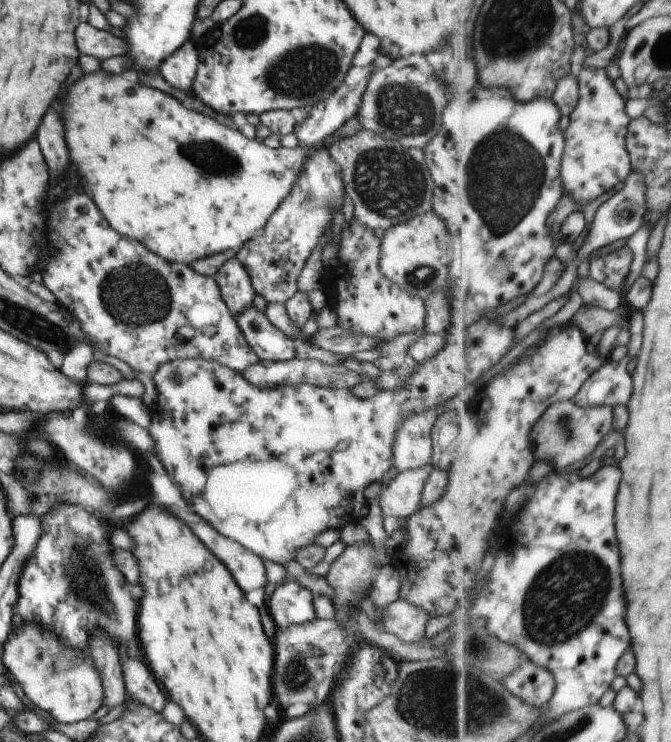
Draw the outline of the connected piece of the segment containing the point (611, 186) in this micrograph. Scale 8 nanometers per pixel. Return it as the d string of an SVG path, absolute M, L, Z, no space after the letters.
M586 69L579 80L582 101L575 114L566 122L568 139L561 169L565 191L586 205L602 194L611 196L620 184L633 174L633 159L629 152L629 129L633 120L628 114L627 99L622 98L616 84L605 69Z

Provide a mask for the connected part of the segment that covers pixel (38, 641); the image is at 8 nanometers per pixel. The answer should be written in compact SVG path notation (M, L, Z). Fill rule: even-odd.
M25 625L20 629L12 628L9 640L1 652L3 666L11 672L13 680L22 687L22 692L34 706L48 712L51 718L63 724L76 724L91 719L104 701L103 687L98 672L88 652L76 653L66 649L49 631L37 625Z

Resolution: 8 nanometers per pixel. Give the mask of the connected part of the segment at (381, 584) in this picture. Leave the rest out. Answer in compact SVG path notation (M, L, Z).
M387 565L378 572L368 596L378 609L386 609L401 598L401 581L393 566Z

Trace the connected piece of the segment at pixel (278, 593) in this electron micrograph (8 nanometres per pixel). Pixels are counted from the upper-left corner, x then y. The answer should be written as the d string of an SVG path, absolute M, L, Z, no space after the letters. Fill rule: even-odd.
M297 581L277 586L266 602L266 607L272 612L276 629L286 629L291 625L305 624L317 619L313 598L311 591Z

